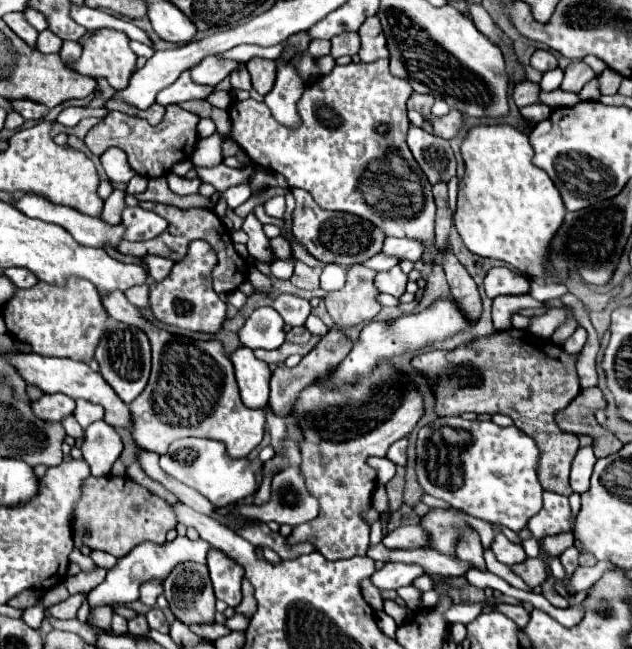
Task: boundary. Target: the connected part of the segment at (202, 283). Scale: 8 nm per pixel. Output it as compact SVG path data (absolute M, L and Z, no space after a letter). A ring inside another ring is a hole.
M193 240L189 244L187 256L173 266L171 274L161 284L149 286L149 300L153 314L171 326L215 334L225 320L225 302L213 290L211 284L213 266L217 266L215 250L207 242Z

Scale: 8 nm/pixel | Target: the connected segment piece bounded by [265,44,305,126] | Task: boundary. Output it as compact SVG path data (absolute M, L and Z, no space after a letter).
M283 44L283 52L275 60L277 78L273 90L265 96L265 104L269 106L273 118L283 126L297 126L301 122L297 112L297 102L305 90L305 82L295 68L295 60L303 56L305 52L297 52L287 60L287 44Z

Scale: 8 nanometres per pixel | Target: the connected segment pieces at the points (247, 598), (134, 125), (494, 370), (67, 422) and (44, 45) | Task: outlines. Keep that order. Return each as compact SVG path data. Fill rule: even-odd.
M245 578L243 580L243 600L241 600L241 604L235 608L235 612L239 612L239 614L245 614L245 616L253 616L255 614L255 610L257 610L257 600L255 600L255 596L253 596L253 586L251 586L251 582Z
M177 104L167 106L165 118L157 126L151 126L143 118L135 118L135 116L129 116L129 114L123 114L123 112L109 112L97 126L93 126L87 132L85 144L95 156L103 154L111 146L123 148L129 156L129 166L139 176L161 178L161 176L167 176L171 172L173 164L191 158L191 154L195 150L195 144L199 140L197 122L199 122L197 114L187 112Z
M505 330L505 332L493 332L489 336L477 338L473 342L461 344L455 350L431 350L415 356L411 360L413 370L423 374L435 394L435 414L437 416L459 416L463 412L475 412L475 414L505 414L513 418L513 424L529 434L539 450L541 450L541 462L539 462L539 482L545 490L557 492L563 496L569 496L573 490L569 486L569 468L571 460L579 450L579 438L575 434L567 434L559 430L559 426L553 422L553 414L561 408L565 408L581 390L579 376L577 376L577 360L579 354L565 352L563 346L557 346L555 342L549 342L545 338L539 338L531 334L529 330Z
M73 416L65 418L65 420L63 420L63 426L65 426L65 432L67 432L69 436L73 436L73 438L83 438L83 436L85 436L83 428L79 426L79 422L77 422Z
M43 30L37 38L37 50L43 52L43 54L53 54L53 52L59 52L61 50L61 44L63 40L59 36L55 36L53 32L49 30Z

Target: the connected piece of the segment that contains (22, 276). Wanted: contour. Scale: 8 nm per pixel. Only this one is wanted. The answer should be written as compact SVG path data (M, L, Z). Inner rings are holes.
M9 268L3 272L17 288L31 288L37 284L37 278L33 278L33 274L29 274L29 270L21 270L21 268Z

